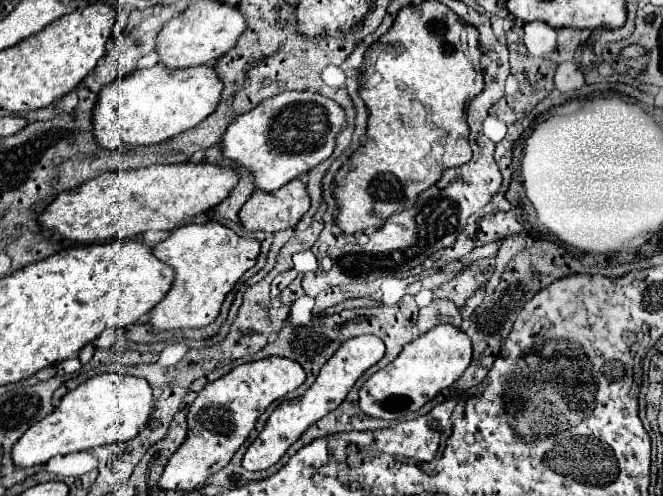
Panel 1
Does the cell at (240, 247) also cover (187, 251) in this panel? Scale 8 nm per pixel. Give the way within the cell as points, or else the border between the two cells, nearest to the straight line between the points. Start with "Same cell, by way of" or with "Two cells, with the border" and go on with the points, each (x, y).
Same cell, by way of (221, 251)

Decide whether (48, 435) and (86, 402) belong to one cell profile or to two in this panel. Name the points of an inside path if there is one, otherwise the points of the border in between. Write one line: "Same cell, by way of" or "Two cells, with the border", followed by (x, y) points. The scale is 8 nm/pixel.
Same cell, by way of (52, 431)

